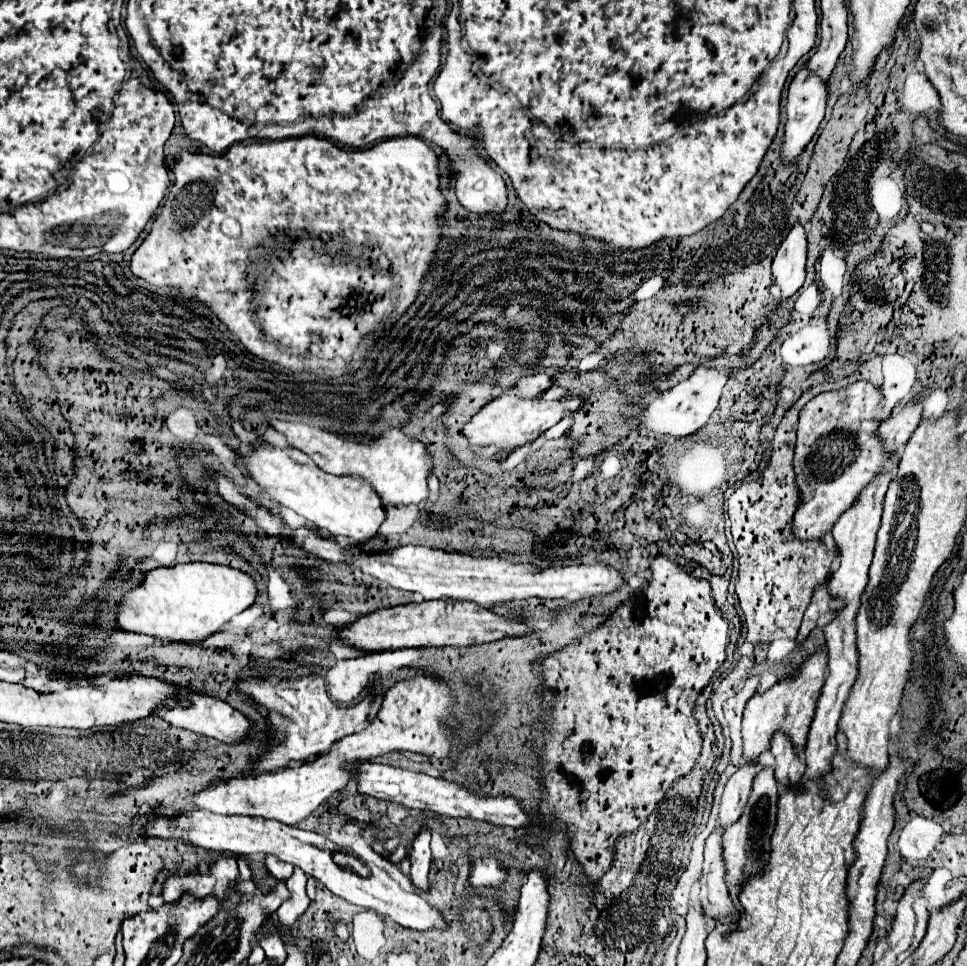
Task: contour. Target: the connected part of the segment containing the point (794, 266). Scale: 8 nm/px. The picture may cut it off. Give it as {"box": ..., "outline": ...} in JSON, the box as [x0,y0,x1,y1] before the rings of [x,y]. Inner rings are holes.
{"box":[772,225,806,299],"outline":[[[794,225],[772,261],[772,281],[780,287],[780,299],[792,297],[806,277],[806,229]]]}

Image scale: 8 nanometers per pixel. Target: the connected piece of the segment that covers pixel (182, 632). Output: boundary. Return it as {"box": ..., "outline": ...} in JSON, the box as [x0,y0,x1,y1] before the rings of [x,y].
{"box":[118,563,256,641],"outline":[[[210,563],[160,567],[150,571],[142,585],[124,595],[124,601],[118,605],[118,625],[130,633],[172,641],[202,641],[254,601],[256,585],[252,577],[232,567]]]}

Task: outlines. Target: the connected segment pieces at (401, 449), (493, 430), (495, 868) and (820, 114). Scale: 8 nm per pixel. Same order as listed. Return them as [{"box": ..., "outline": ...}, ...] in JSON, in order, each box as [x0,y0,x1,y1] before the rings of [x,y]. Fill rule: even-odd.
[{"box":[272,421,432,507],"outline":[[[272,421],[274,429],[284,433],[288,443],[296,449],[310,455],[310,459],[332,475],[352,475],[366,479],[372,489],[382,499],[382,507],[400,507],[400,505],[420,505],[422,501],[428,501],[428,477],[432,475],[432,461],[428,459],[428,451],[422,443],[412,441],[406,437],[400,429],[388,429],[384,437],[372,439],[372,441],[358,441],[354,437],[334,435],[310,425],[300,423],[282,423]]]},{"box":[462,395,582,453],"outline":[[[502,395],[496,401],[484,405],[462,429],[472,447],[488,447],[494,445],[498,451],[512,453],[514,449],[534,443],[544,431],[556,425],[562,417],[578,411],[582,407],[582,399],[576,395],[568,395],[564,401],[546,401],[544,395],[536,399],[518,399],[514,395]]]},{"box":[470,857,506,887],"outline":[[[492,857],[476,861],[470,871],[472,871],[470,883],[474,887],[482,887],[482,885],[486,885],[486,887],[500,887],[502,881],[506,879],[506,871]]]},{"box":[780,67,828,165],"outline":[[[802,67],[802,71],[798,71],[798,75],[794,77],[794,81],[790,83],[790,91],[788,91],[788,103],[786,103],[786,117],[788,117],[788,121],[786,121],[786,131],[784,131],[784,143],[782,143],[782,151],[780,151],[780,161],[784,163],[784,165],[794,165],[796,161],[798,161],[798,157],[802,155],[802,151],[806,149],[806,145],[812,141],[812,137],[814,137],[814,133],[818,131],[818,127],[820,127],[820,121],[824,119],[824,107],[826,107],[826,95],[828,95],[828,85],[824,85],[820,79],[816,79],[816,77],[808,77],[808,73],[804,71],[804,67]]]}]

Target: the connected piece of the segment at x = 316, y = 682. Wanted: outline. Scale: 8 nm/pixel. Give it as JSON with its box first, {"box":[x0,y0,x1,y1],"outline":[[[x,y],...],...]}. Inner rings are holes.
{"box":[238,675,374,769],"outline":[[[306,675],[298,681],[278,681],[276,685],[262,679],[248,679],[240,681],[238,689],[270,711],[268,723],[274,733],[270,739],[270,749],[254,763],[256,769],[288,767],[292,763],[302,763],[304,759],[326,753],[340,737],[352,735],[368,723],[368,713],[374,699],[366,697],[354,707],[338,707],[334,701],[330,701],[324,689],[324,677],[318,675]],[[290,719],[294,725],[290,725]]]}

